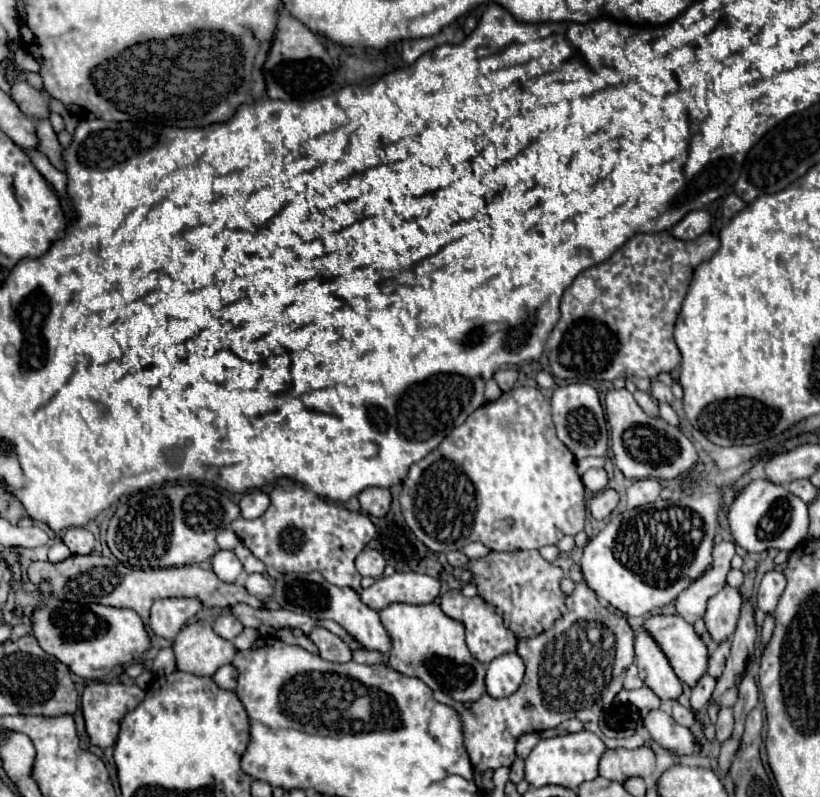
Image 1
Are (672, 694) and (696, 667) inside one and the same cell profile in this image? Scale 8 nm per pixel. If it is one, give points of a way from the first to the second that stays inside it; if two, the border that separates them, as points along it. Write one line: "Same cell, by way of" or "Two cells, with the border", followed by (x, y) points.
Two cells, with the border (639, 628), (650, 634), (654, 642), (658, 643), (660, 650), (662, 650), (670, 666), (672, 666), (674, 674), (683, 683)

